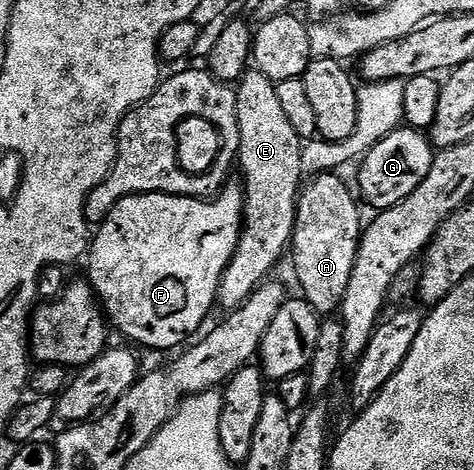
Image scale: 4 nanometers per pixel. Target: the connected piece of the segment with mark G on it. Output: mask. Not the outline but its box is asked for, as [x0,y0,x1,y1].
[357,126,434,211]

